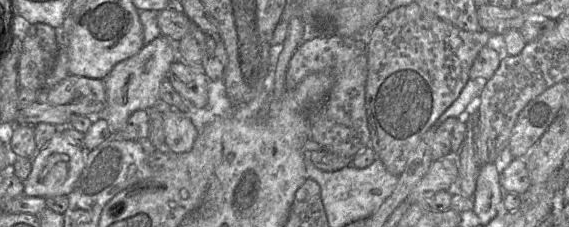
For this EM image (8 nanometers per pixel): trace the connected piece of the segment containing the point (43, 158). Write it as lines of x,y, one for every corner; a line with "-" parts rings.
58,129
50,139
48,144
43,149
38,150
32,158
31,172
27,179
23,182
24,194
30,197
43,198
52,196
67,196
73,190
84,169
86,151
91,150
81,149
80,147
77,147
64,136
61,129

